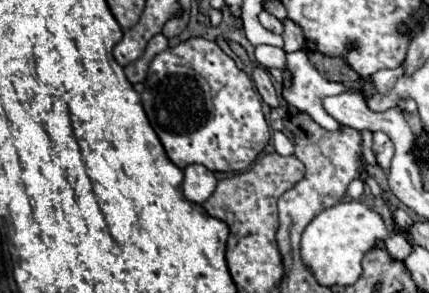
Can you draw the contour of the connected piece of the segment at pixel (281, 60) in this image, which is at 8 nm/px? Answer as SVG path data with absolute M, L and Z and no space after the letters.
M257 45L255 57L265 69L285 69L285 51L271 45Z

